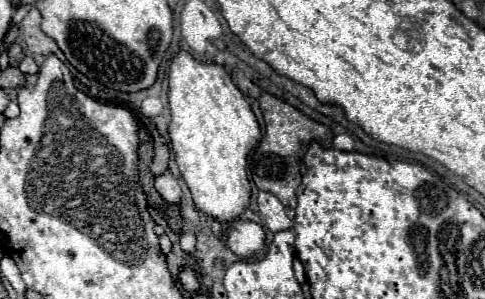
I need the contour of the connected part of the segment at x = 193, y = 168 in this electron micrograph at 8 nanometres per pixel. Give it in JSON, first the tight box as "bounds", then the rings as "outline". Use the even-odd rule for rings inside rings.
{"bounds":[169,51,261,221],"outline":[[[179,51],[169,67],[169,139],[181,177],[197,209],[217,221],[235,219],[251,197],[247,153],[261,140],[261,129],[249,103],[227,69],[215,61],[199,61]]]}

